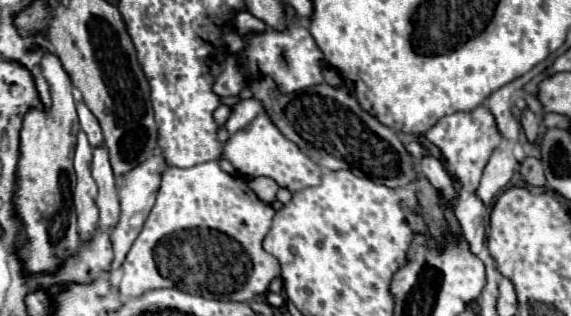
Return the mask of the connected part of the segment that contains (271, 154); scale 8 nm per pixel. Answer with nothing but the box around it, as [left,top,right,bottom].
[224,111,322,193]

